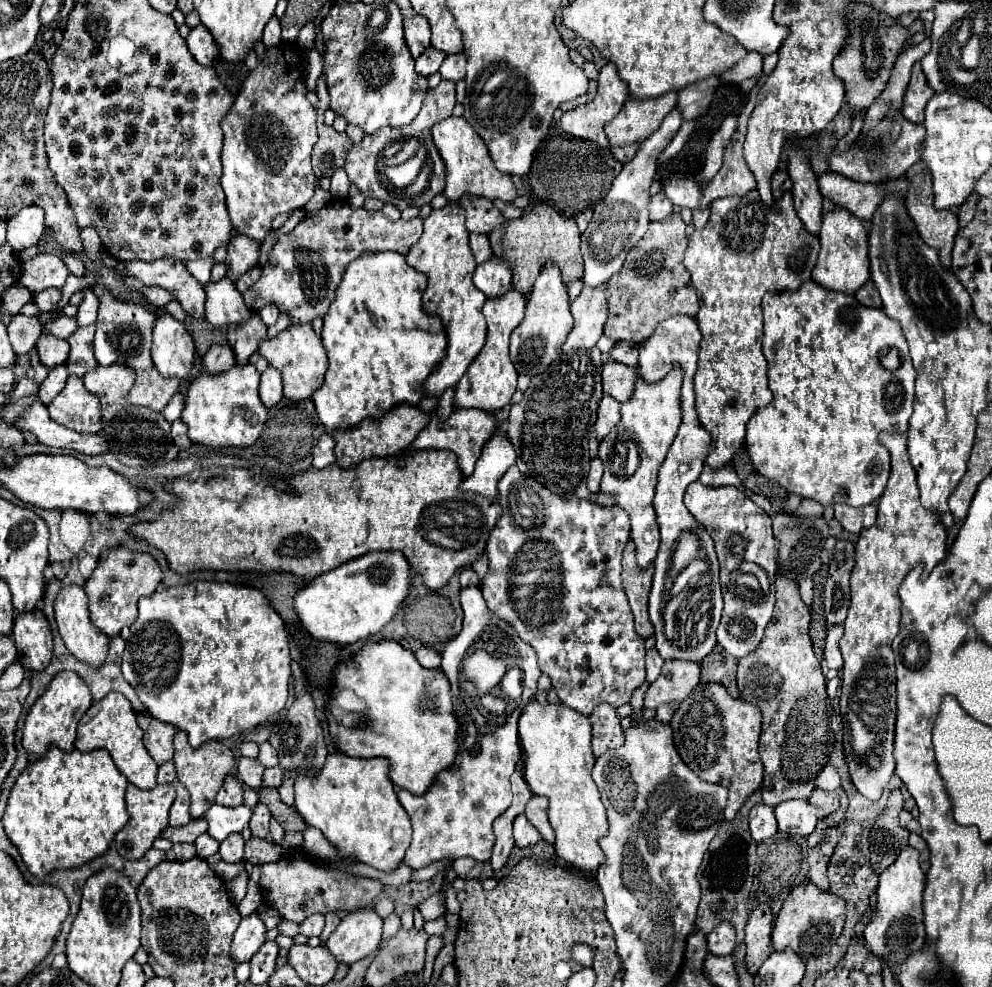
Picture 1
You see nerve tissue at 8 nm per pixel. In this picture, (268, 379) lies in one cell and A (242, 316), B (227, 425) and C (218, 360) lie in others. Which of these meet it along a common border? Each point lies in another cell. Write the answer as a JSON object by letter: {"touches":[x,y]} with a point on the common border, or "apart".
{"A":"apart","B":{"touches":[259,394]},"C":"apart"}

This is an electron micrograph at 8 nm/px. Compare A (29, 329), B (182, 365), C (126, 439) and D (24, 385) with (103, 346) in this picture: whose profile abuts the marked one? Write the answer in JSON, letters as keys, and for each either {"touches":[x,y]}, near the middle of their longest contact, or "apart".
{"A":"apart","B":{"touches":[152,341]},"C":{"touches":[119,364]},"D":"apart"}

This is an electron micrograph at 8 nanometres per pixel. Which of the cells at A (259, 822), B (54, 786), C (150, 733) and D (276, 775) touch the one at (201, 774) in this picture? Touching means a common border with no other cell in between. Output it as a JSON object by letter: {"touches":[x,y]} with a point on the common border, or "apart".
{"A":"apart","B":"apart","C":{"touches":[172,745]},"D":"apart"}

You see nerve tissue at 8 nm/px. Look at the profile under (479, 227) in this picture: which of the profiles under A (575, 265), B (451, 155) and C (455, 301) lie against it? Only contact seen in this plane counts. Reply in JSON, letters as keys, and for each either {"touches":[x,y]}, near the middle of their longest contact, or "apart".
{"A":{"touches":[499,227]},"B":{"touches":[475,196]},"C":{"touches":[465,216]}}

